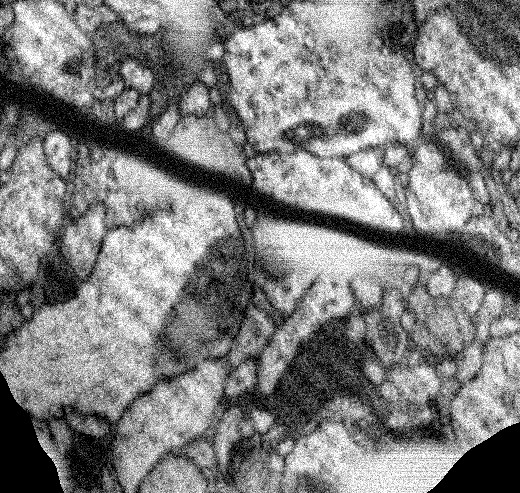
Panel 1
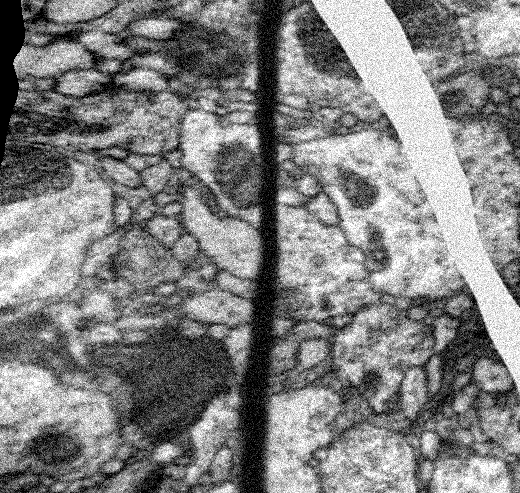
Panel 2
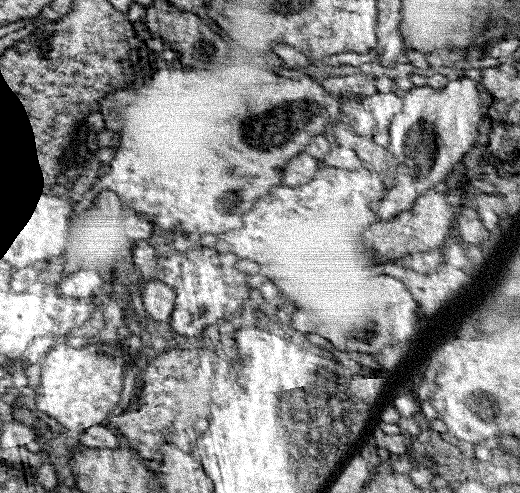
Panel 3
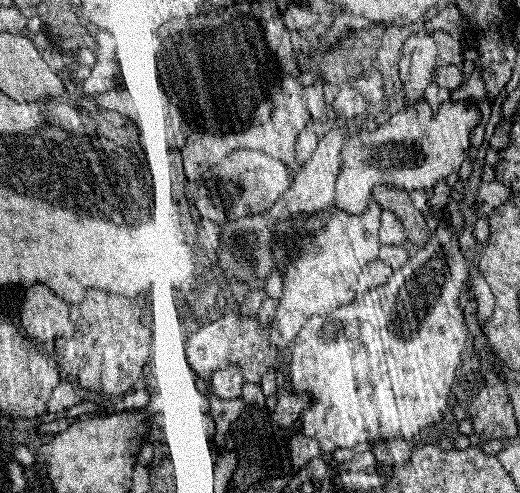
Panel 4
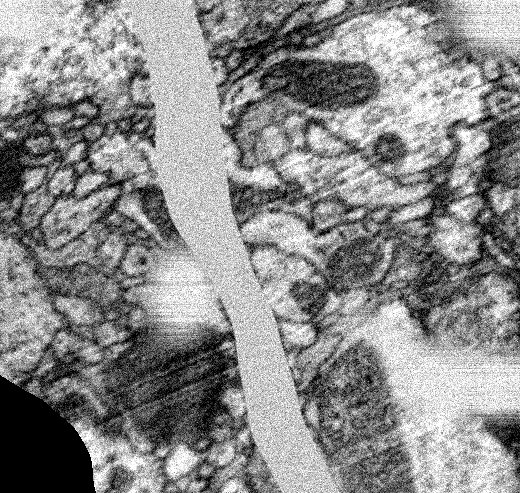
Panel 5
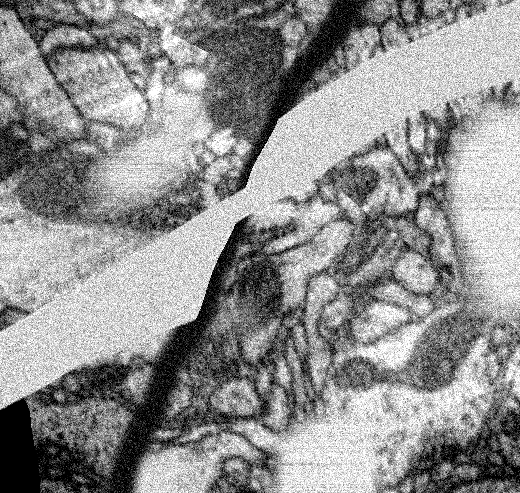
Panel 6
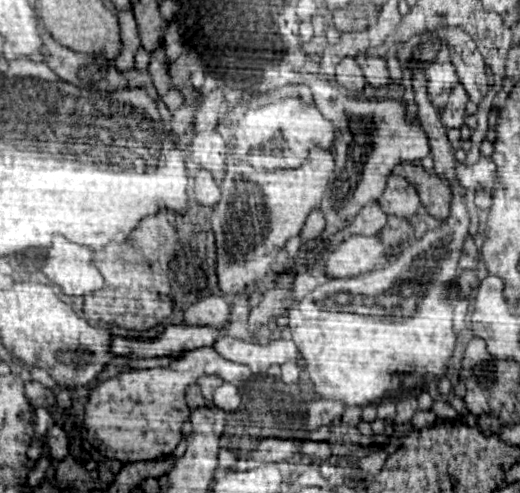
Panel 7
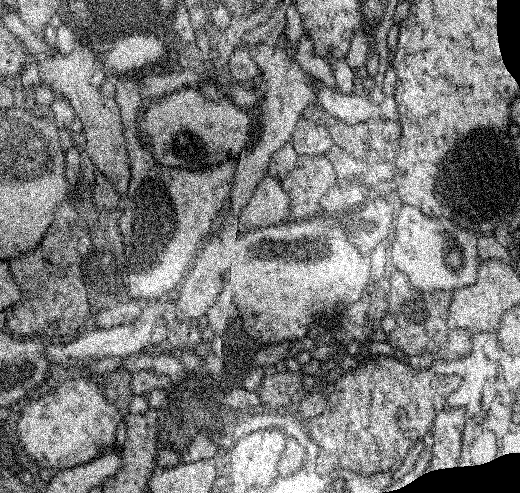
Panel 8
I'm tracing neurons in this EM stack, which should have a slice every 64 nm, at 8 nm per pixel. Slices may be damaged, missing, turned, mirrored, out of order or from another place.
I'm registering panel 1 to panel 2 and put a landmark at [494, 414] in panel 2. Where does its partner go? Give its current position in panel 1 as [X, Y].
[97, 88]

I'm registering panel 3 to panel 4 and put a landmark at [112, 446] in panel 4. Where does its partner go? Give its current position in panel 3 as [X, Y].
[96, 367]

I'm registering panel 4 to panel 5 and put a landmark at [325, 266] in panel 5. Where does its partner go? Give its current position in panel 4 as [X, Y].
[248, 220]

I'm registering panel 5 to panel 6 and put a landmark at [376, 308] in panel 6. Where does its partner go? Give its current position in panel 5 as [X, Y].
[321, 154]

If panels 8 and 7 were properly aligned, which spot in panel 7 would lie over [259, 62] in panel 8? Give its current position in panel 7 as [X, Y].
[365, 74]

